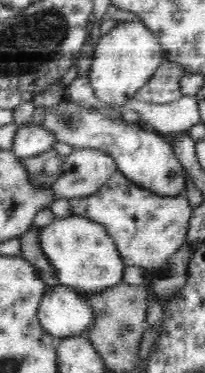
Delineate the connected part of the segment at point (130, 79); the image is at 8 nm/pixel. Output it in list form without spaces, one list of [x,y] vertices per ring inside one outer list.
[[[139,21],[112,24],[95,45],[94,58],[88,78],[94,88],[95,99],[106,105],[126,105],[134,94],[154,75],[166,54],[156,36]]]

